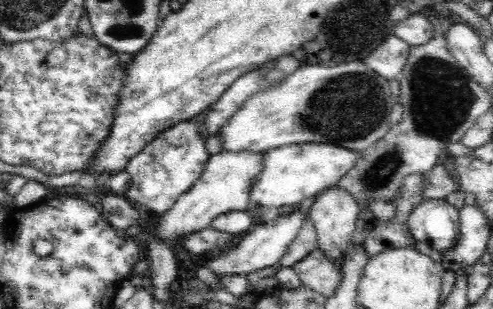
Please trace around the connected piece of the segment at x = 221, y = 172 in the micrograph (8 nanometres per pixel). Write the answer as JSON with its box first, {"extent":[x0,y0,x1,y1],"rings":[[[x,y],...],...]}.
{"extent":[154,149,265,247],"rings":[[[238,149],[236,152],[222,150],[209,157],[202,176],[194,183],[194,187],[179,198],[174,207],[160,217],[154,234],[174,247],[176,241],[192,233],[209,228],[211,221],[218,215],[234,211],[247,211],[250,205],[252,184],[264,169],[265,153],[254,153],[249,149]]]}

